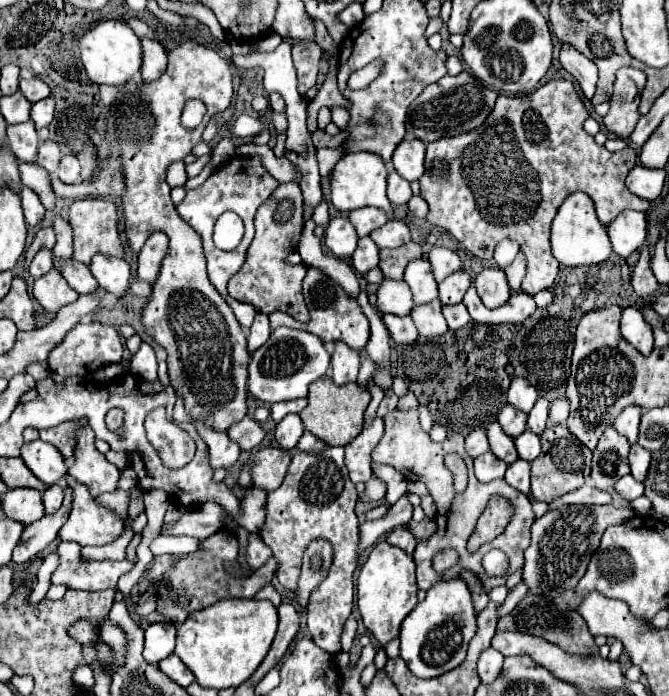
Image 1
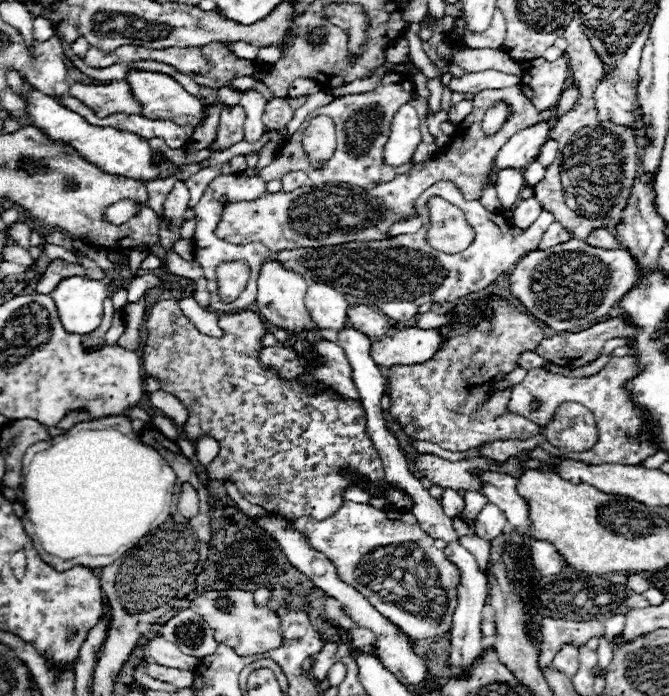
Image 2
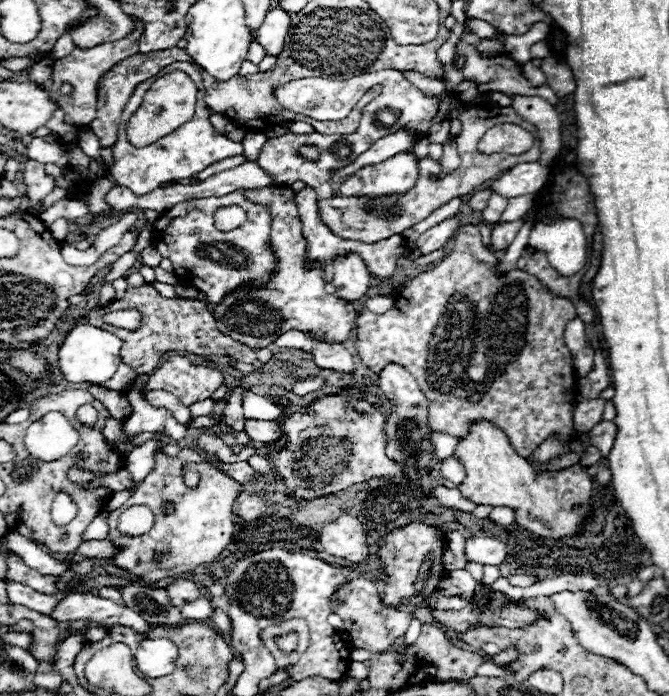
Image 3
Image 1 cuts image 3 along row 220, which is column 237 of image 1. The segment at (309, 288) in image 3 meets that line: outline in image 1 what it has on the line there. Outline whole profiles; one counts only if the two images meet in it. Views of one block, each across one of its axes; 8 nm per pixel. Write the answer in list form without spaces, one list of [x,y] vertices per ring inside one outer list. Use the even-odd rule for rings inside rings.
[[[296,182],[280,184],[276,194],[260,206],[256,212],[256,236],[248,248],[248,256],[244,266],[230,278],[228,292],[234,300],[252,304],[256,312],[272,314],[274,310],[290,314],[298,322],[308,322],[310,314],[302,296],[302,280],[306,274],[306,266],[294,266],[286,262],[286,256],[296,250],[304,218],[302,218],[302,192]]]

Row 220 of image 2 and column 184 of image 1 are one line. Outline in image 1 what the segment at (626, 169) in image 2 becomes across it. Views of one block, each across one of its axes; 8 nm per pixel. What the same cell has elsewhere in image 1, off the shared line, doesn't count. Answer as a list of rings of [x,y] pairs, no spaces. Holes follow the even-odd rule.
[[[230,530],[216,532],[208,540],[204,540],[202,546],[204,546],[202,550],[188,554],[184,558],[176,558],[174,562],[172,562],[172,556],[158,556],[154,568],[144,572],[146,582],[154,582],[156,578],[166,576],[166,584],[162,584],[158,588],[158,612],[174,624],[182,624],[186,620],[186,616],[192,614],[194,610],[202,610],[224,598],[254,598],[254,594],[260,588],[264,588],[266,584],[272,582],[274,572],[278,568],[278,560],[272,556],[250,578],[230,578],[224,570],[224,560],[234,560],[236,548],[238,548],[238,540],[236,540],[234,532],[230,532]]]

